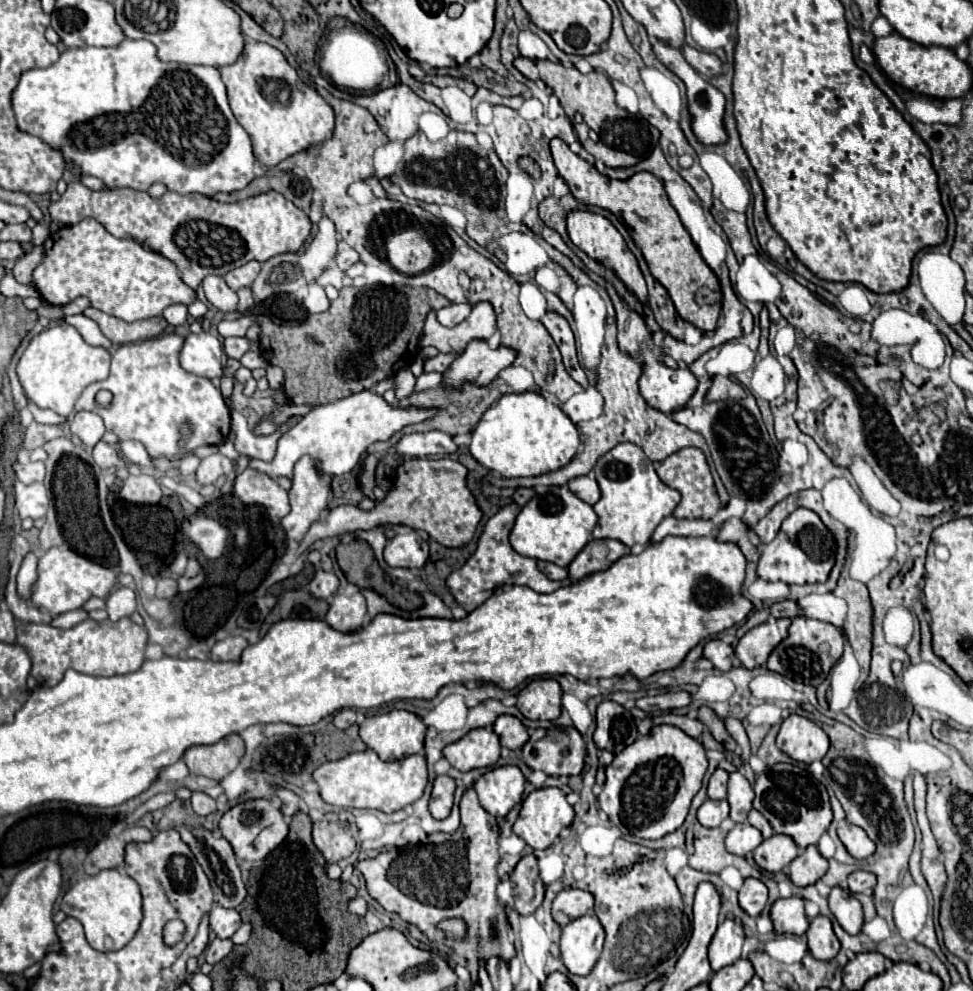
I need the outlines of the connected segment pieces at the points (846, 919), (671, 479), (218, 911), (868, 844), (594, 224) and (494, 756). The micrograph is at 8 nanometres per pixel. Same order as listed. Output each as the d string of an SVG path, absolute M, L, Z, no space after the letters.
M834 887L828 895L828 903L830 903L830 911L834 913L836 921L842 925L846 933L850 935L860 933L862 923L864 923L862 905L850 891L842 887Z
M684 447L684 449L668 455L664 461L656 463L656 473L666 485L680 491L680 495L682 495L678 507L674 509L676 517L682 517L682 519L686 519L686 517L706 517L706 519L710 519L722 507L718 493L716 493L716 487L714 487L714 479L712 479L706 455L698 447Z
M220 905L210 911L210 921L212 921L212 931L222 939L232 937L242 925L242 919L238 917L236 909L226 909Z
M842 821L838 825L838 837L844 843L844 847L848 849L848 853L856 859L866 859L874 853L876 843L870 841L870 837L866 835L866 831L858 825L852 825L848 821Z
M572 209L566 217L568 221L568 235L572 239L572 243L576 247L580 247L582 251L586 251L592 259L598 259L602 261L606 267L614 269L614 273L626 283L626 287L630 291L636 293L636 297L646 303L646 283L644 283L644 277L640 273L640 267L638 267L638 261L636 257L632 255L632 251L626 247L626 241L624 237L618 233L618 229L604 217L604 215L598 215L598 213L592 213L592 211L580 211L580 209Z
M480 727L468 731L462 739L446 745L442 753L458 771L492 767L500 757L500 741L490 727Z

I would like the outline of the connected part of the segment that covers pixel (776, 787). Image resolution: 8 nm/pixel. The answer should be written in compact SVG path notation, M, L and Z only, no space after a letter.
M776 763L754 781L754 809L758 809L774 827L776 833L790 835L798 847L818 843L820 835L832 823L832 807L826 787L800 763Z

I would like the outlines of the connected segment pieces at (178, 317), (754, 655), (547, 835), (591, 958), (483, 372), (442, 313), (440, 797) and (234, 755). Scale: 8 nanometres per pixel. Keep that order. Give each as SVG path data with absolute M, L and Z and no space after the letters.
M174 303L170 307L164 309L164 319L170 323L170 325L184 325L186 323L186 317L188 317L188 309L186 305L182 303Z
M774 619L766 621L754 629L750 629L736 645L736 655L742 661L746 669L754 669L758 665L764 665L772 649L788 637L790 619Z
M544 787L532 791L524 801L514 823L514 833L522 837L532 849L546 849L558 833L574 819L574 809L558 787Z
M592 913L582 915L562 927L562 963L574 975L588 975L602 953L604 927Z
M472 339L458 361L454 361L444 373L444 381L456 387L464 381L488 385L494 377L498 377L502 369L514 363L516 355L518 353L512 347L500 345L492 349L486 339Z
M450 303L448 307L438 309L438 323L444 327L454 327L470 315L470 303Z
M438 775L434 779L432 797L430 797L430 813L434 819L446 819L448 817L452 803L454 803L454 789L456 789L456 783L452 777Z
M228 735L214 745L196 745L184 753L184 763L192 775L204 775L220 781L234 771L244 755L244 741L240 735Z

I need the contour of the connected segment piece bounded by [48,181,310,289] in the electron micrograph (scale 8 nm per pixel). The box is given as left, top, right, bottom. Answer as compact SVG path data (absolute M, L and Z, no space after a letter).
M80 181L68 183L68 189L62 193L58 201L52 201L48 207L48 213L52 217L50 221L50 233L58 231L64 225L74 225L86 217L96 219L102 223L114 237L130 237L138 241L140 245L168 257L176 263L178 271L182 273L182 281L196 289L200 281L210 273L228 273L230 269L244 265L246 261L268 261L274 255L286 253L286 251L298 251L310 237L310 221L306 219L304 211L298 209L292 201L284 199L276 191L260 193L256 197L248 197L238 203L220 203L216 199L210 199L200 193L190 195L178 195L174 191L166 191L160 199L152 199L146 191L136 189L100 189L92 191Z

